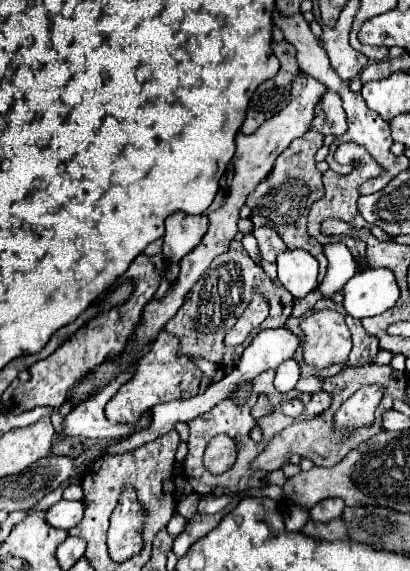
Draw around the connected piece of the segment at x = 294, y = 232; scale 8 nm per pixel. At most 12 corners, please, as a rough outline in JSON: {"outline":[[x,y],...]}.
{"outline":[[314,129],[294,139],[250,193],[254,227],[272,227],[326,273],[322,245],[306,233],[324,197]]}

